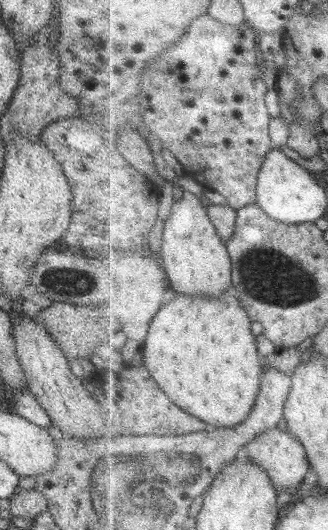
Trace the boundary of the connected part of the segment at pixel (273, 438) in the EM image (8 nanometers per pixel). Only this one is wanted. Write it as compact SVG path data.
M274 428L266 430L256 440L249 443L247 449L249 459L258 462L260 466L264 466L270 472L270 476L274 480L274 486L278 488L279 492L297 493L306 481L308 473L312 471L309 451L302 443L302 440L294 436L288 429Z

